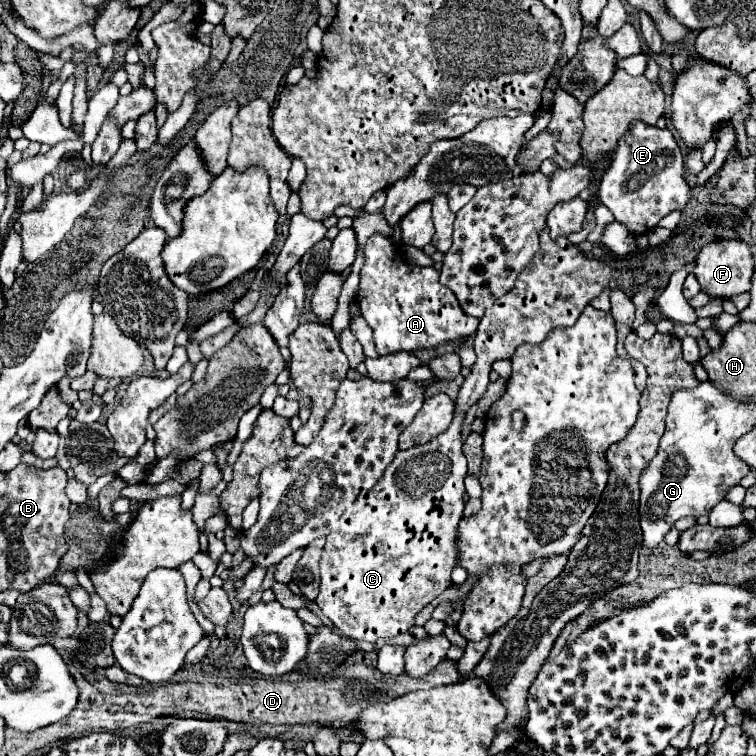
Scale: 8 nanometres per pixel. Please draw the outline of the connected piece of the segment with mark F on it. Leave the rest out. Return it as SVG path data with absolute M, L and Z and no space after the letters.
M716 240L716 242L704 246L700 250L700 254L696 258L696 266L694 266L694 274L700 282L702 292L706 292L710 296L722 296L722 298L748 292L752 272L754 272L752 252L750 252L750 246L742 240Z

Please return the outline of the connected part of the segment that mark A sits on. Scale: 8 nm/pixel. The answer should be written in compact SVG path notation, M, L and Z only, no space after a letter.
M376 232L368 238L364 252L366 262L360 272L356 302L364 320L374 330L376 352L380 356L390 356L400 350L414 352L418 348L436 348L458 338L470 338L476 332L480 320L464 314L456 296L440 284L440 274L434 268L404 262L394 238Z

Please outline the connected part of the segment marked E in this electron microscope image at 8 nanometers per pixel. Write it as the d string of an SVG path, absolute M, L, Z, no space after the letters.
M634 120L610 156L610 166L598 184L598 196L630 234L646 234L672 210L684 210L692 196L692 186L686 178L684 154L674 134L668 128Z

